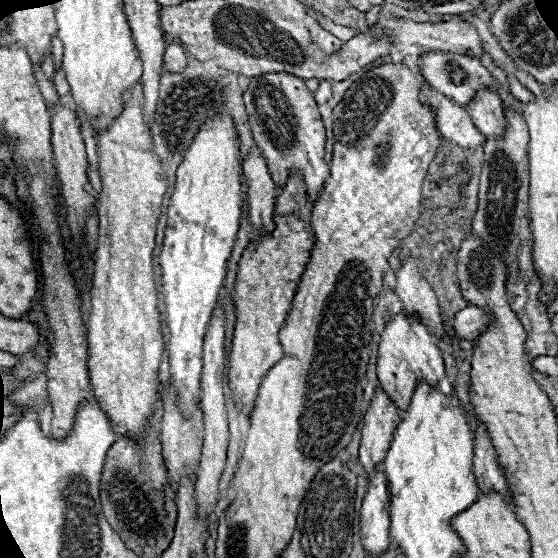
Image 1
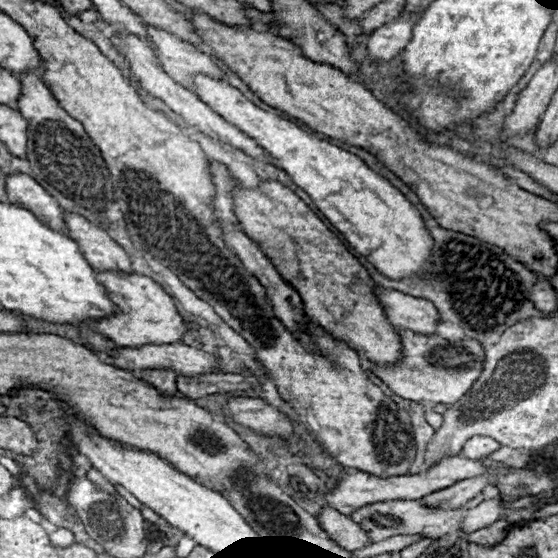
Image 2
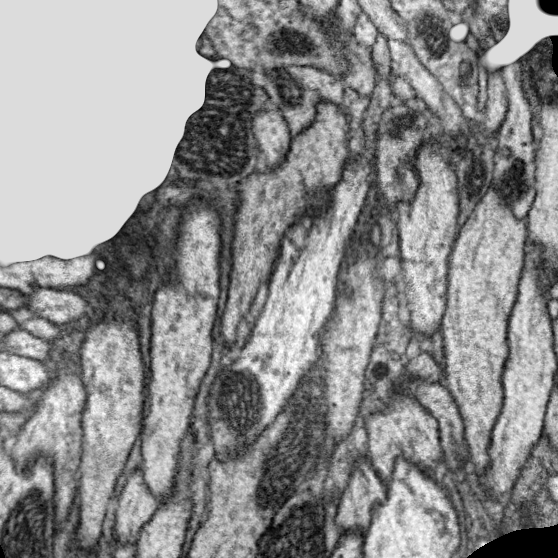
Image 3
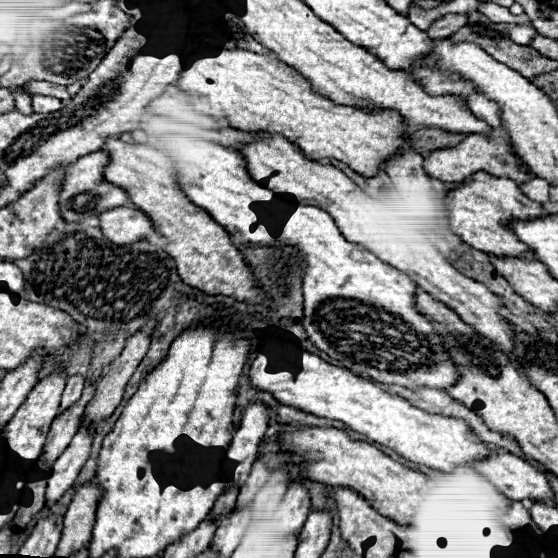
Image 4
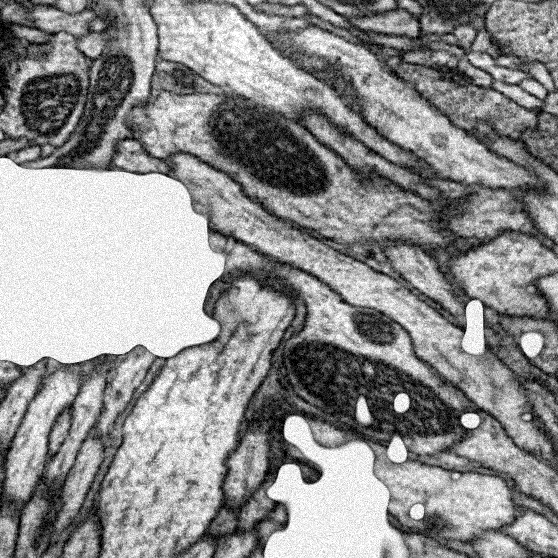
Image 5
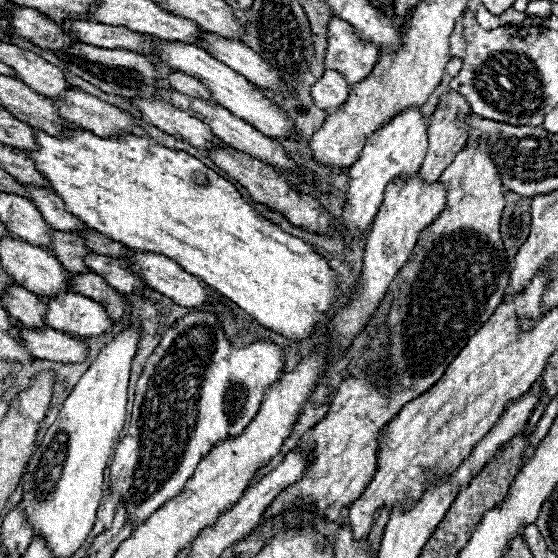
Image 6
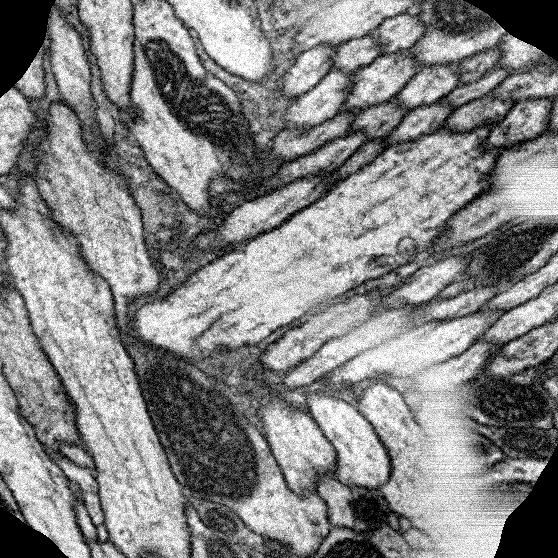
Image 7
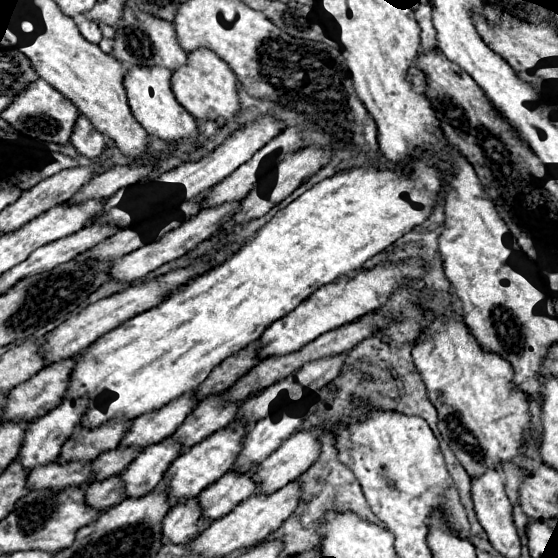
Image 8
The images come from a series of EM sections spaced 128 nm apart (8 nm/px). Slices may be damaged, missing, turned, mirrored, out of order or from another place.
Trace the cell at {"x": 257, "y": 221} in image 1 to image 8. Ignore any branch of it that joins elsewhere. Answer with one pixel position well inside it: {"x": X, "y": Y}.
{"x": 88, "y": 142}

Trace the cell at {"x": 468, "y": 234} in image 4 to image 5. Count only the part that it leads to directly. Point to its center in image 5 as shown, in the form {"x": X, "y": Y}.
{"x": 502, "y": 273}

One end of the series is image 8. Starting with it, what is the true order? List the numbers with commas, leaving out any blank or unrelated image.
8, 7, 6, 5, 4, 3, 2, 1

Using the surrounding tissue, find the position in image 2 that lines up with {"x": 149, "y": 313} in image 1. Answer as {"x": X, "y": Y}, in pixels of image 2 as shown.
{"x": 345, "y": 142}

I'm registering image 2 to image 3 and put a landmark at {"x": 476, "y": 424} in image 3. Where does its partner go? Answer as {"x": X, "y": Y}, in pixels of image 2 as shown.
{"x": 80, "y": 367}

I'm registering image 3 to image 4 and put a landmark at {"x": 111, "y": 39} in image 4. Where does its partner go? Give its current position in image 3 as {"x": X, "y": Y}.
{"x": 444, "y": 59}

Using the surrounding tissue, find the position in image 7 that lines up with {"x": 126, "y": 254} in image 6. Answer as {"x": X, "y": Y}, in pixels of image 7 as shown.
{"x": 373, "y": 151}

